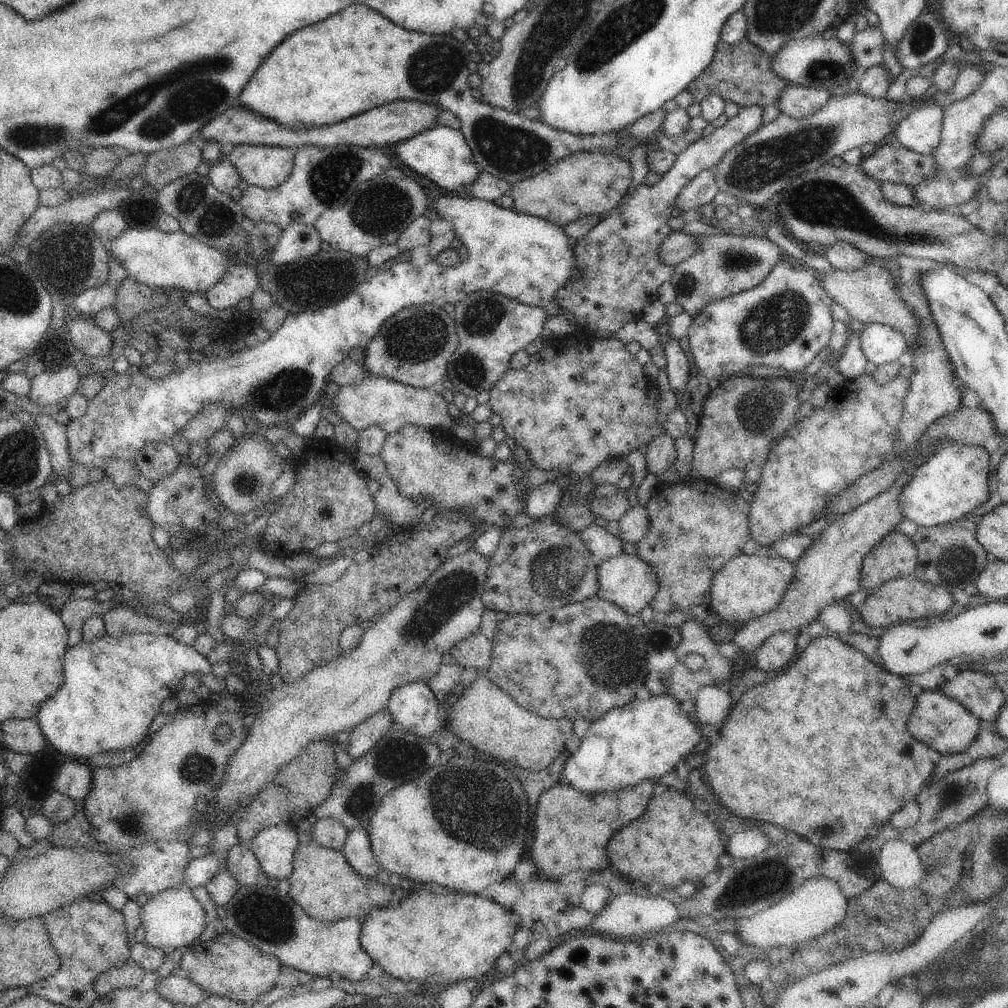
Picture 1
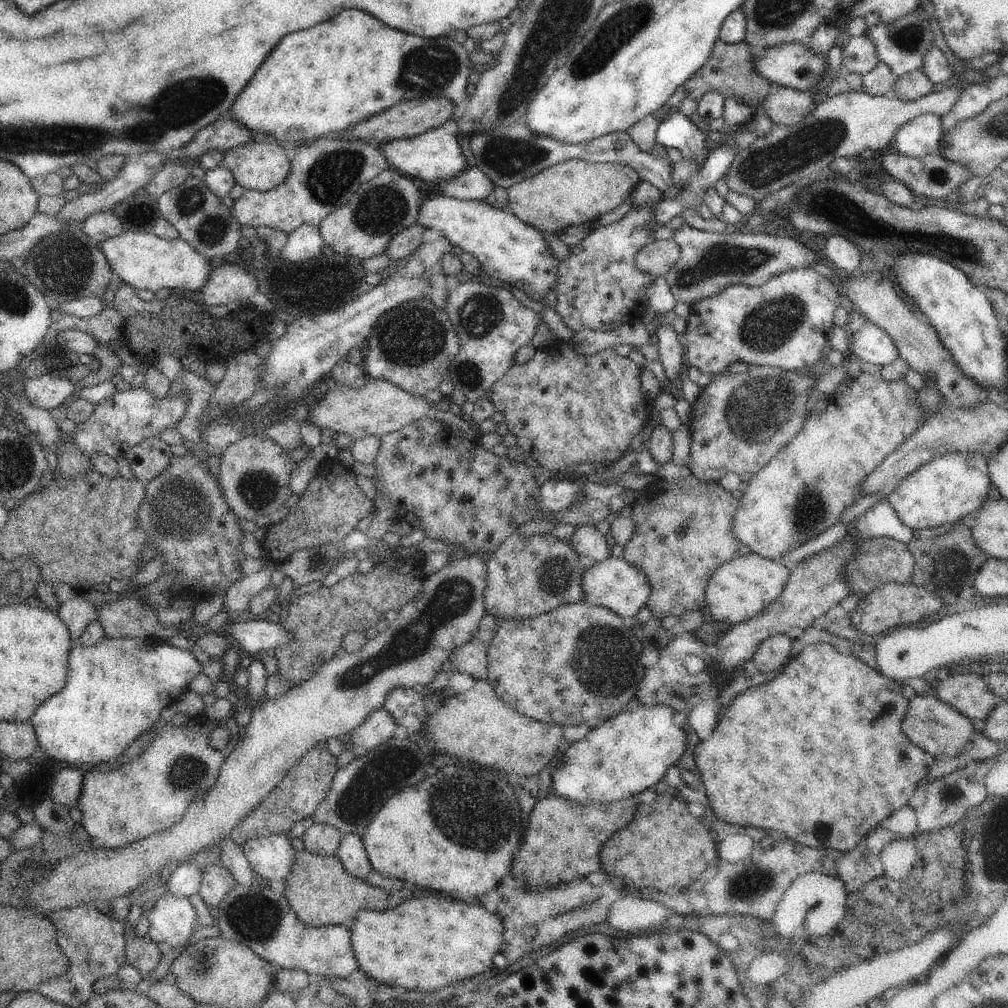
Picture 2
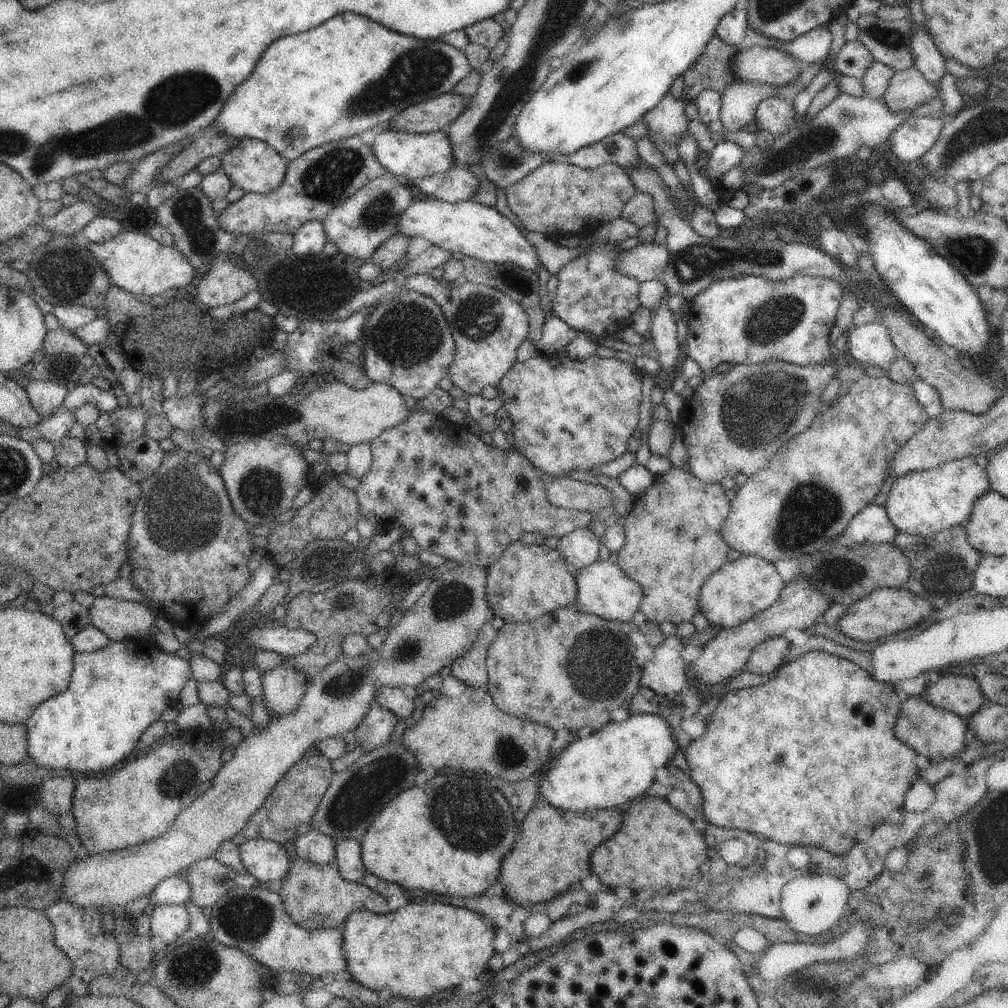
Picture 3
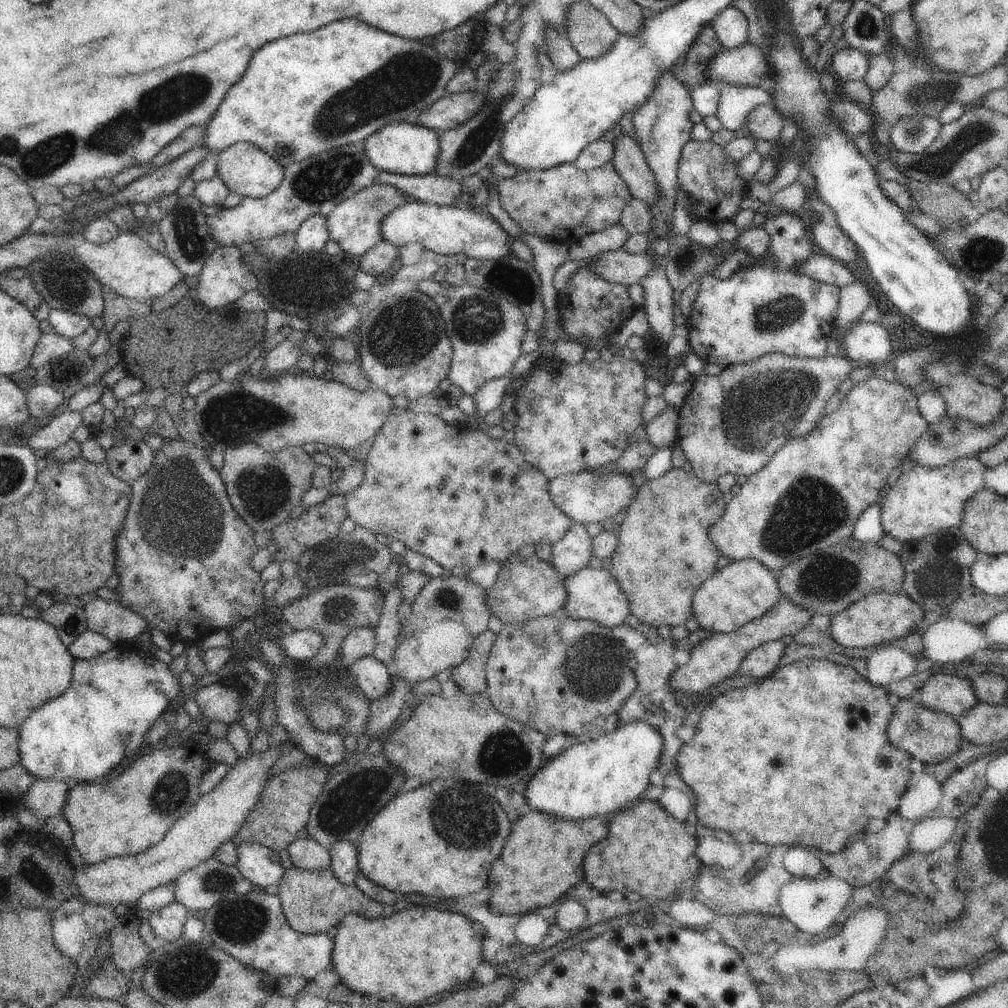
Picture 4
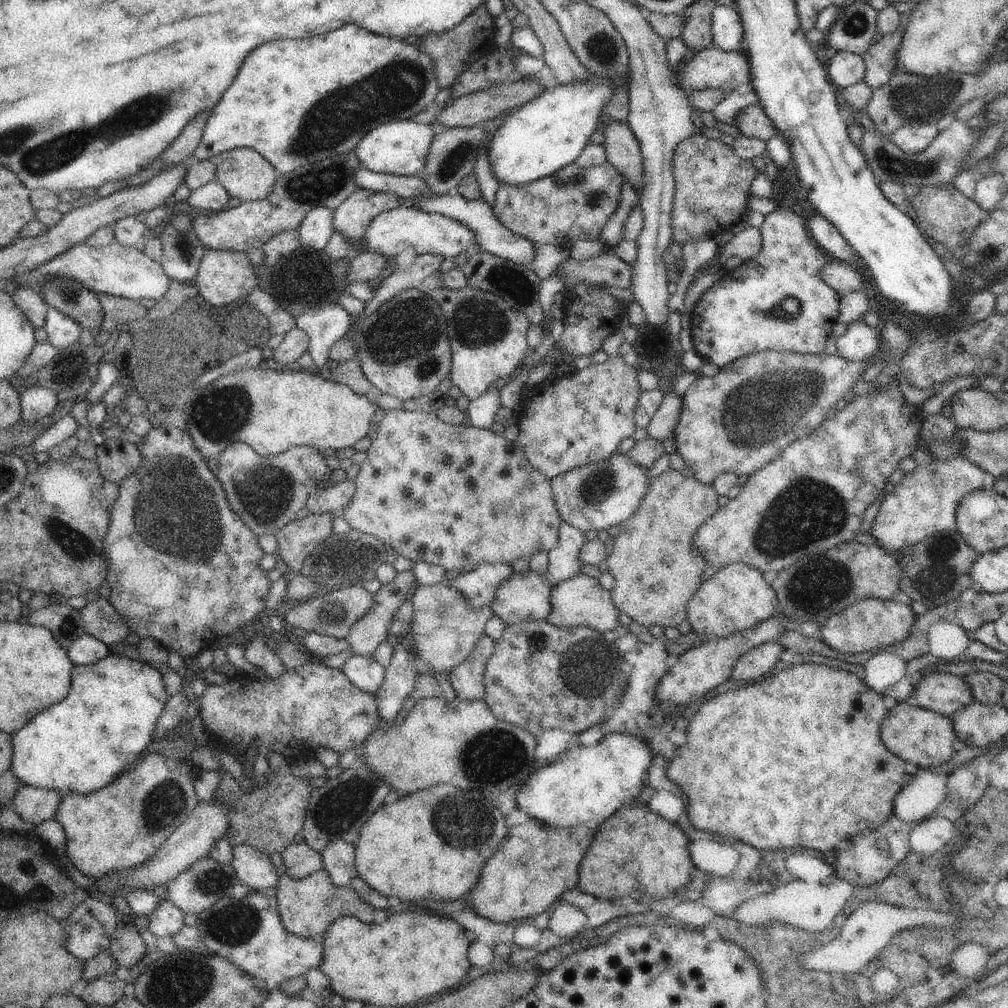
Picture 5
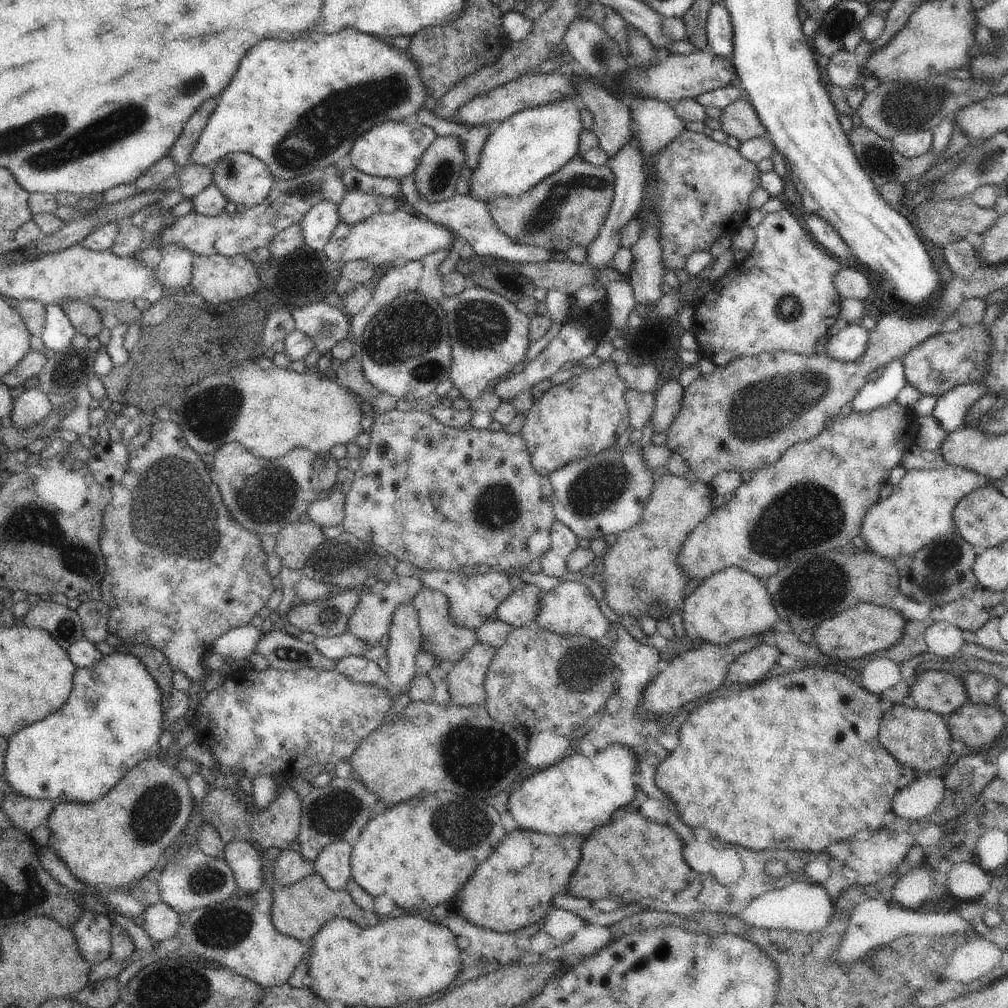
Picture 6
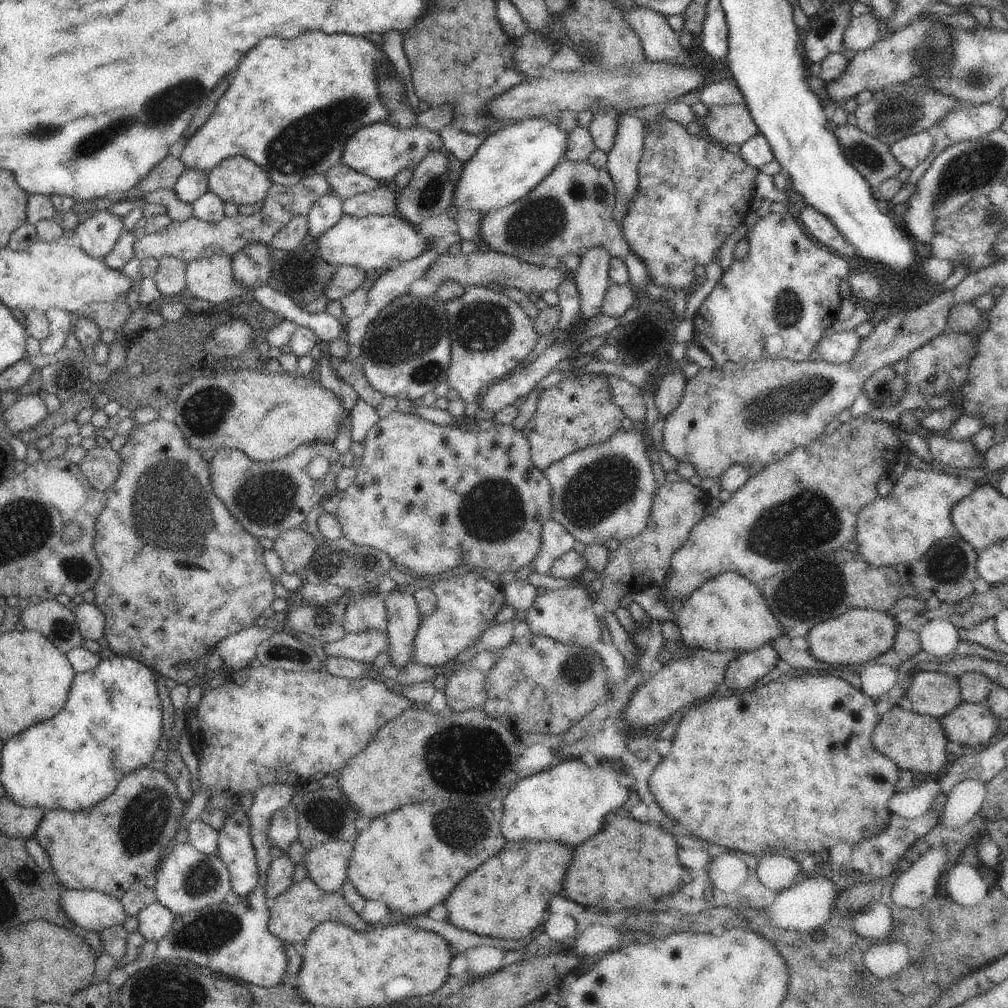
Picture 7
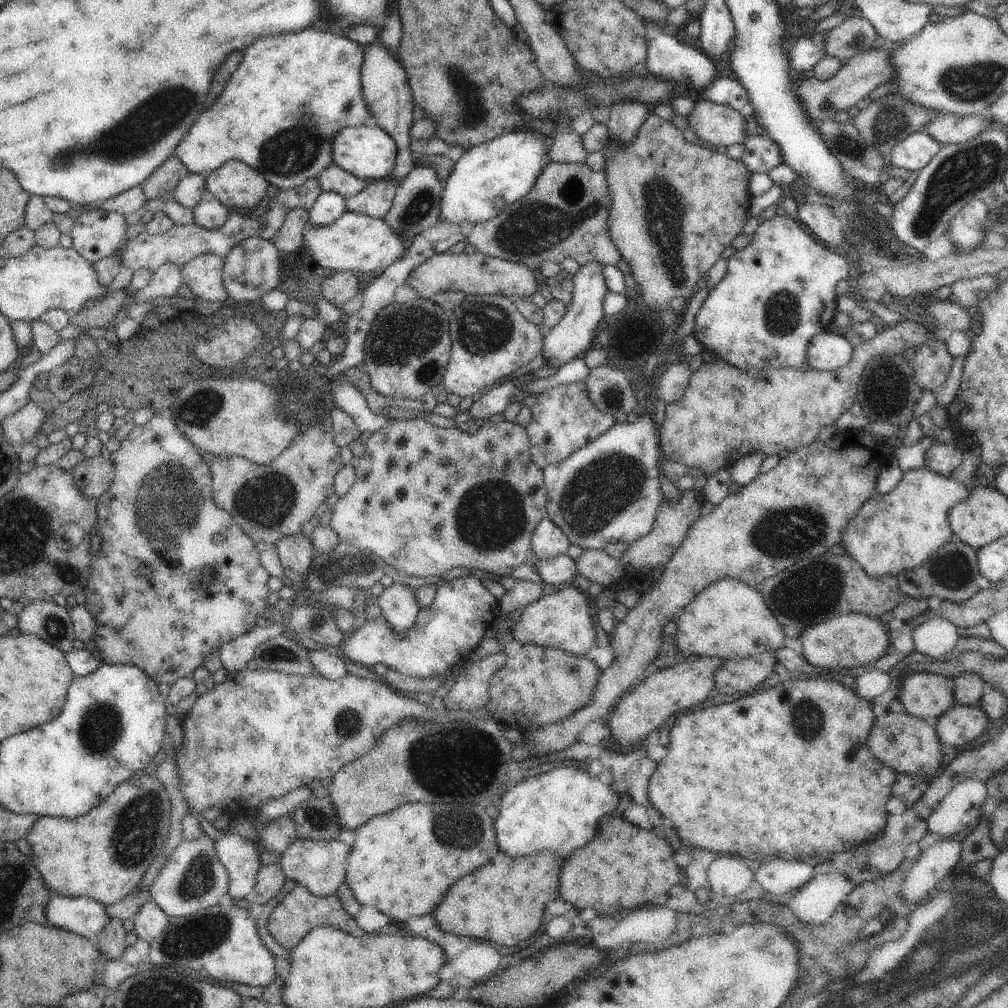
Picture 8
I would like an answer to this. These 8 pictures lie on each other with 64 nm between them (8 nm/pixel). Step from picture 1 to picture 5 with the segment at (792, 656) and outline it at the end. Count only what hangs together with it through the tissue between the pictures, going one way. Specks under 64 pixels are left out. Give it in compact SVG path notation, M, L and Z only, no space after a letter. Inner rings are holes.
M777 640L754 648L740 658L732 672L731 680L758 682L764 678L766 673L776 667L777 662L781 660L781 654L784 650Z

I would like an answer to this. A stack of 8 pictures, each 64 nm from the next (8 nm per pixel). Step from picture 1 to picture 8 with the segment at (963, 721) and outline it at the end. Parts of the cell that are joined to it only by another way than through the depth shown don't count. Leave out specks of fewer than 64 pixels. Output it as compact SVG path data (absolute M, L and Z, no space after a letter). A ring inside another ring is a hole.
M905 711L889 712L875 720L873 729L867 740L868 746L880 762L890 766L897 774L909 774L924 782L932 778L942 762L942 747L938 740L937 722L935 718L918 718Z

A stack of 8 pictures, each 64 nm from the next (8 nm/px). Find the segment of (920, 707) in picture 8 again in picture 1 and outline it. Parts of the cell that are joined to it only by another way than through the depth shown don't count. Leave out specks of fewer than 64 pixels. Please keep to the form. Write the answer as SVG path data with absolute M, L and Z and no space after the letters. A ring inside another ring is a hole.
M979 671L951 672L946 684L939 691L944 696L960 702L972 716L986 722L994 722L1007 698L998 688L993 675Z

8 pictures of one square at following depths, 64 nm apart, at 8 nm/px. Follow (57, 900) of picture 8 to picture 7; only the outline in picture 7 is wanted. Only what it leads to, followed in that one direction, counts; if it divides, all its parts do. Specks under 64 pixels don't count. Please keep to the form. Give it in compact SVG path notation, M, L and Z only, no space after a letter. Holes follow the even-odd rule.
M65 890L60 898L60 910L80 934L104 932L111 926L122 925L126 920L126 908L118 898L94 890Z

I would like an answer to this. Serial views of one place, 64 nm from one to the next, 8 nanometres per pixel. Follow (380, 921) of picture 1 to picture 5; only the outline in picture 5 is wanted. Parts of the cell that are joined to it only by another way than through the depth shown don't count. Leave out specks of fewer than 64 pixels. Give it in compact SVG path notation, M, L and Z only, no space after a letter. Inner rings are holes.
M402 912L388 917L383 924L365 924L355 917L341 917L319 938L325 946L323 964L319 969L330 977L329 988L348 1000L368 1000L376 1006L425 1003L441 992L444 994L450 988L461 986L472 969L468 954L473 938L456 920L436 914Z

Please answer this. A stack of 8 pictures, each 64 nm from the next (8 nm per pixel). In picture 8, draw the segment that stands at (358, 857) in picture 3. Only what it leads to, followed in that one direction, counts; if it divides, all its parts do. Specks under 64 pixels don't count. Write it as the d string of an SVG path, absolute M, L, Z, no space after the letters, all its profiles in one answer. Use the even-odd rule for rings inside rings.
M347 838L330 841L296 839L281 854L280 868L286 878L302 884L310 890L312 896L328 896L336 893L346 878L346 860L352 847Z

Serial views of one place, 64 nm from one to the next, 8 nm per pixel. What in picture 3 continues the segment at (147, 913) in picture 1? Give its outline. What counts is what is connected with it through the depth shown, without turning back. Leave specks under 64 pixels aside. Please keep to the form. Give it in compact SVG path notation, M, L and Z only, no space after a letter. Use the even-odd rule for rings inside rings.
M186 902L155 906L149 917L150 935L162 938L166 944L176 942L189 929L190 916L188 916Z

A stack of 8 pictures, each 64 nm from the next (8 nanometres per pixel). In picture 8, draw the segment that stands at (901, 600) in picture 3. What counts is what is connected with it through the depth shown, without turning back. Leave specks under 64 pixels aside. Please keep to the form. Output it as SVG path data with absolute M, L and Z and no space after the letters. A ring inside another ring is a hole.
M845 614L807 628L798 636L802 642L802 655L818 668L858 668L878 660L888 648L886 626L880 618L866 614Z

